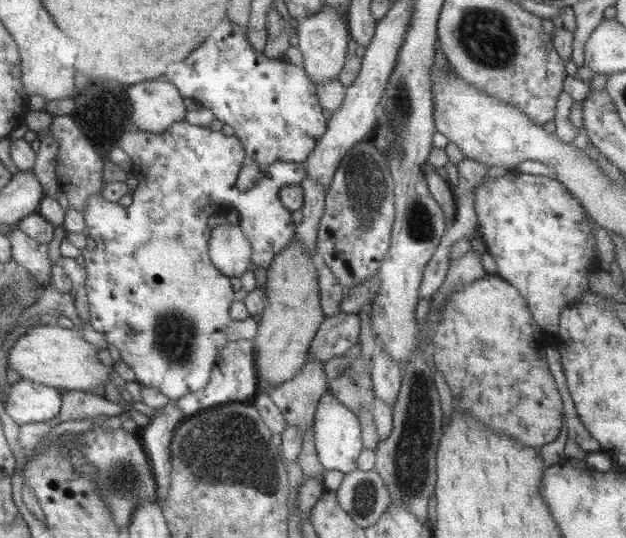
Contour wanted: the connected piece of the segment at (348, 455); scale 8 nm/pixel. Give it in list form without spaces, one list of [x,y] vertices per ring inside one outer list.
[[[330,390],[322,393],[322,397],[316,403],[312,439],[315,445],[315,454],[325,471],[336,469],[336,471],[345,474],[357,468],[357,457],[363,450],[360,439],[361,429],[358,423],[357,415],[352,413],[350,409],[346,409],[346,406],[342,405]]]

